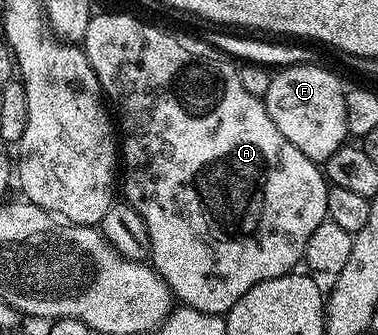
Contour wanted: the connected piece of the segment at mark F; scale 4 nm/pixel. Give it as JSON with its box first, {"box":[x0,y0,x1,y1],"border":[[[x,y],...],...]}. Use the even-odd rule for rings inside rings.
{"box":[262,65,349,161],"border":[[[297,65],[277,70],[270,81],[270,89],[262,100],[270,113],[274,125],[306,157],[323,161],[339,147],[345,146],[349,138],[346,125],[346,83],[332,71],[317,65]]]}

